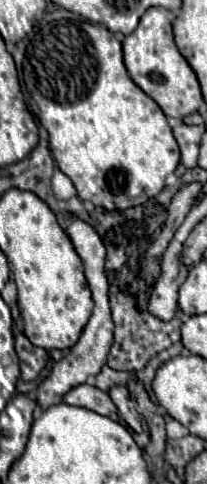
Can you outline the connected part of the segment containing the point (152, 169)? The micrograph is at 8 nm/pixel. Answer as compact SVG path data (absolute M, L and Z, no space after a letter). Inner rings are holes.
M62 18L42 24L34 32L26 58L30 66L22 66L22 74L40 108L38 120L50 134L50 150L58 168L72 180L78 196L104 210L126 210L154 198L164 188L166 176L176 170L180 150L160 106L132 82L122 62L120 40L114 34L110 38L110 30L104 26L90 26L82 18Z

